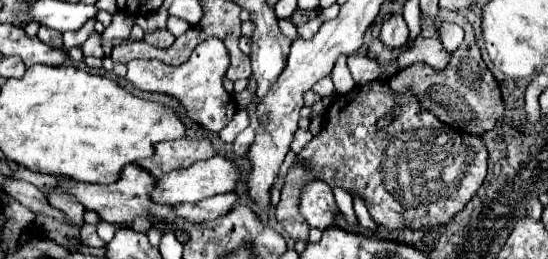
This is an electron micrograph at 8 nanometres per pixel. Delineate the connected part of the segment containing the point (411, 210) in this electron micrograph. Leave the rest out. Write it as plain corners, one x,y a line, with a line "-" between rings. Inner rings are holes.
380,79
380,81
370,81
366,85
356,85
350,93
334,95
330,107
326,109
324,127
298,153
298,157
300,161
296,161
286,175
286,185
282,189
280,203
276,205
276,221
284,225
286,233
292,239
306,241
310,227
304,221
304,217
300,217
298,205
304,183
312,179
320,179
330,187
342,187
348,193
364,199
370,217
388,231
396,231
402,227
432,229
436,225
448,225
452,217
460,213
468,203
468,199
472,199
474,193
480,189
486,177
488,151
484,147
482,137
450,129
450,125
444,125
430,111
422,109
418,97
412,91
396,95
390,89
388,81
-
396,107
400,107
400,113
392,119
392,123
384,129
378,129
378,121

